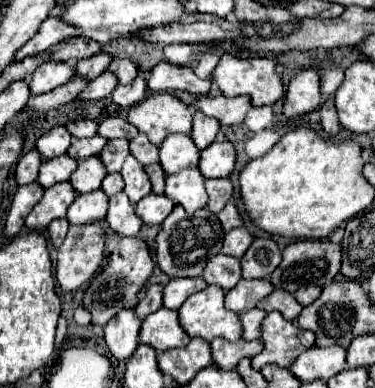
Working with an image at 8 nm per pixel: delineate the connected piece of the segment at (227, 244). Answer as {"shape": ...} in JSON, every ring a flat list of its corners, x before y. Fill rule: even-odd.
{"shape":[[238,227,238,229,232,229,224,235,224,241,222,241,222,253,224,255,230,255,230,257,242,257,248,247,252,243,252,235,244,229,244,227]]}

